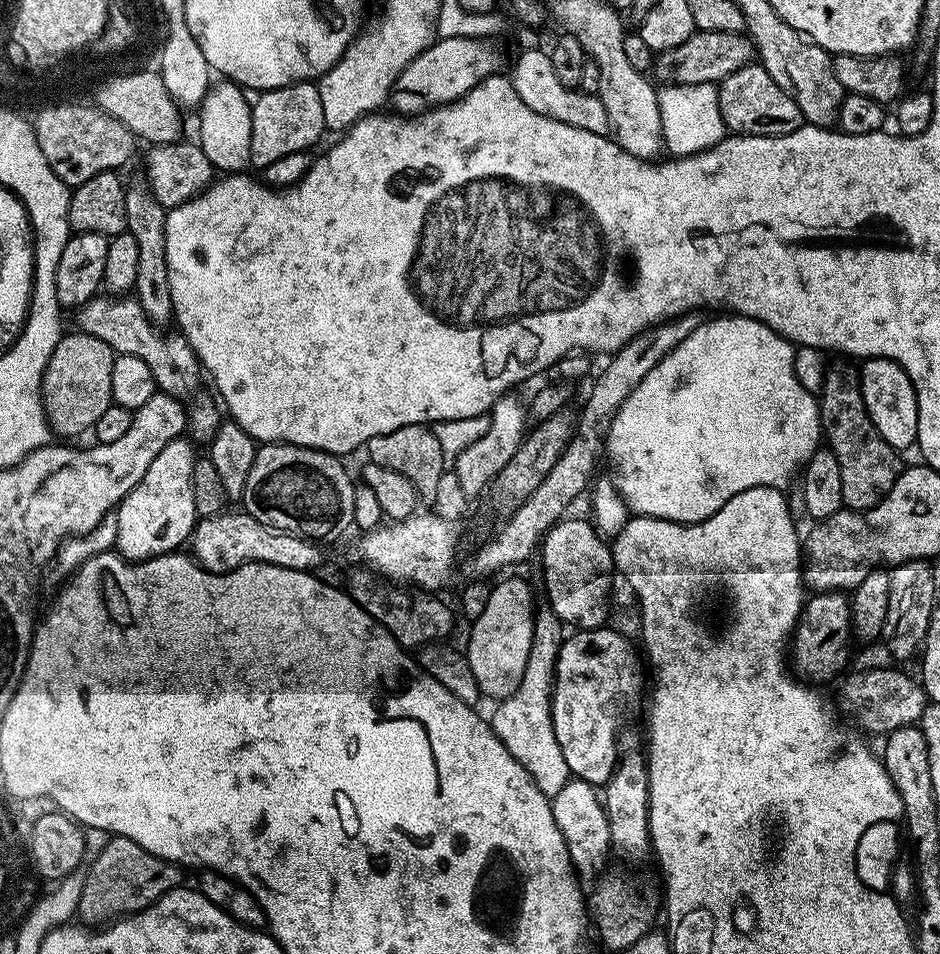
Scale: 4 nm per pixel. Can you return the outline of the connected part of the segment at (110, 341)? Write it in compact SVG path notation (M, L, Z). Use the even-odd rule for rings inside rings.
M97 294L80 307L75 316L80 323L77 324L79 331L94 338L102 338L102 342L106 342L106 346L110 346L119 355L142 358L142 362L150 366L150 374L154 374L154 382L159 391L168 392L177 398L189 398L195 394L200 376L202 380L202 369L195 350L188 345L183 334L163 336L160 333L163 331L150 318L146 318L142 306L135 298L109 298Z

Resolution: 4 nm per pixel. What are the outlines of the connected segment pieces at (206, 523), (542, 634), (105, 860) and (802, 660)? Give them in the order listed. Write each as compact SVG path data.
M225 510L217 516L197 519L190 541L190 552L196 563L208 572L221 574L238 570L244 564L273 564L286 570L312 572L326 560L325 554L320 553L320 548L319 543L266 526L243 510Z
M544 606L541 612L539 609L535 618L534 638L530 642L526 666L520 670L518 690L495 705L490 723L502 746L506 746L506 750L510 750L510 754L526 766L538 790L553 798L570 779L566 758L562 758L562 746L558 746L558 738L554 736L552 721L552 684L556 680L556 659L566 639L566 628L548 606Z
M112 836L108 845L101 852L95 853L87 865L88 873L83 873L82 894L80 895L80 907L78 916L85 925L104 926L114 920L131 916L133 912L140 912L158 898L162 898L172 888L179 888L185 883L185 869L181 865L170 862L166 858L158 858L158 854L150 854L150 850L142 850L138 842L134 842L125 836Z
M817 592L807 597L796 630L790 637L790 660L809 681L832 680L848 664L848 643L853 643L849 597L844 592Z

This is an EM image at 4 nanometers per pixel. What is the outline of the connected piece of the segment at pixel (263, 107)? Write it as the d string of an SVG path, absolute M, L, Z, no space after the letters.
M312 82L291 84L281 88L270 88L259 93L260 96L251 105L252 133L250 134L250 150L252 151L251 163L257 169L263 170L268 164L295 152L307 152L314 149L320 140L320 135L325 135L326 129L323 122L322 103L317 85Z

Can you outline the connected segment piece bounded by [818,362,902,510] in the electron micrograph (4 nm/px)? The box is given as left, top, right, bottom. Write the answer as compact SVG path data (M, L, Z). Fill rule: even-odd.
M855 363L827 365L824 385L818 393L820 405L820 431L826 447L838 458L842 470L842 498L848 510L875 508L884 495L892 489L900 476L901 453L893 449L878 432L863 401L860 385L860 368ZM852 364L855 364L852 365Z

